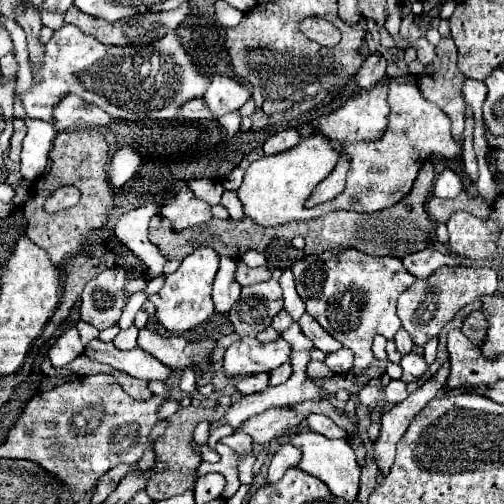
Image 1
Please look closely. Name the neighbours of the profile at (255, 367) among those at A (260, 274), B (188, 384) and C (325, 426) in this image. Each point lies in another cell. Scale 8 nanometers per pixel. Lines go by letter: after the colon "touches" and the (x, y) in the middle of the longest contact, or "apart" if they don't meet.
A: apart
B: apart
C: apart

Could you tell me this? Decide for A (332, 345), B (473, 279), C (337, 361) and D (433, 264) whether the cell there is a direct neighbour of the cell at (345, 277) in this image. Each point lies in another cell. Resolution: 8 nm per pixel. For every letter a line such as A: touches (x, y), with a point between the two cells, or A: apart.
A: touches (324, 329)
B: touches (397, 302)
C: touches (353, 355)
D: touches (407, 269)

